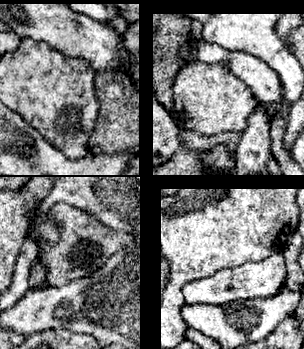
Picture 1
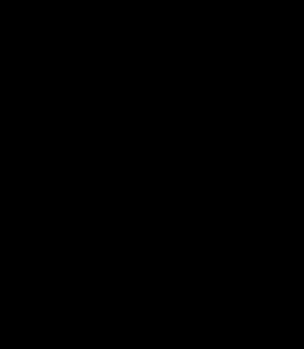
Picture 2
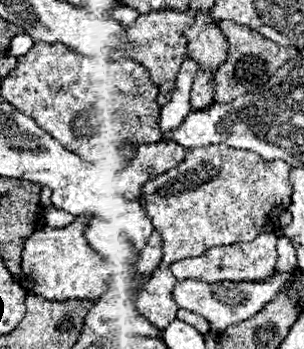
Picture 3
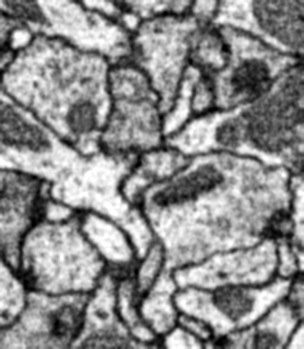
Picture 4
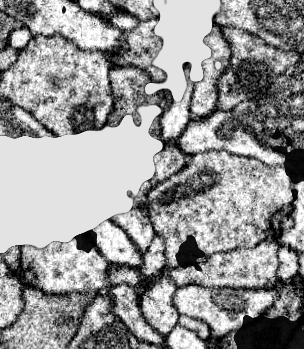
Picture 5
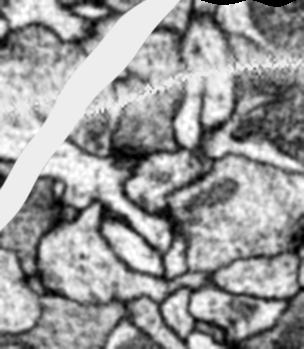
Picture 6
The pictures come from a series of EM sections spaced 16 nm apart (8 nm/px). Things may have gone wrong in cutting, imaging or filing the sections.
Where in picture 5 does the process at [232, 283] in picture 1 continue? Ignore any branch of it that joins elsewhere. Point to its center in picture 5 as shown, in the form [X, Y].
[257, 268]

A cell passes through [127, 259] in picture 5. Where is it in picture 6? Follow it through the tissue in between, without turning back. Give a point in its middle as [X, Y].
[124, 242]

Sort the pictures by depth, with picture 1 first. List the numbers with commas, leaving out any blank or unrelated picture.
1, 4, 3, 5, 6

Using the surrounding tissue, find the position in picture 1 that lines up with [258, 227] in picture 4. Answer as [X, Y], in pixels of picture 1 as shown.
[266, 241]

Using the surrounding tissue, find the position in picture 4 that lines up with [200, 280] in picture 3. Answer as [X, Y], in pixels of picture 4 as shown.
[201, 287]

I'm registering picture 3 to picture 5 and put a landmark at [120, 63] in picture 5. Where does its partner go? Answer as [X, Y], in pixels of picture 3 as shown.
[116, 57]

